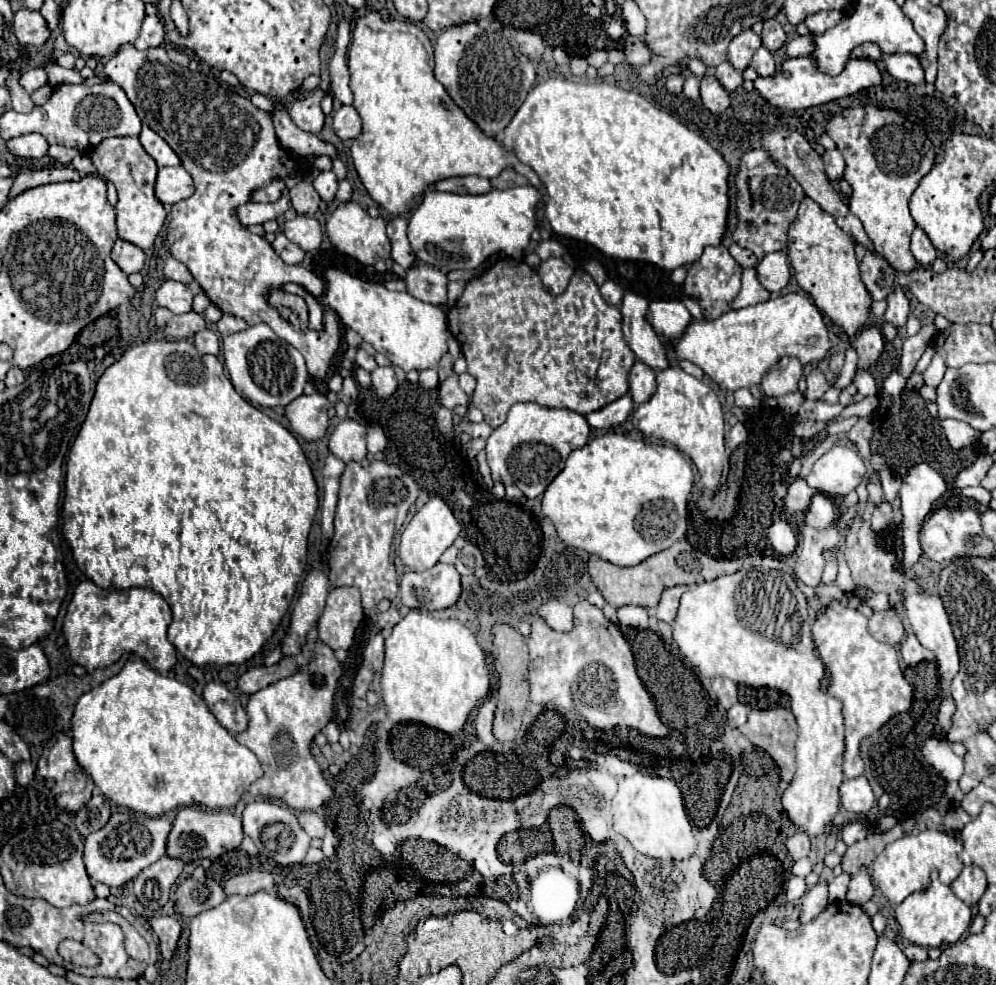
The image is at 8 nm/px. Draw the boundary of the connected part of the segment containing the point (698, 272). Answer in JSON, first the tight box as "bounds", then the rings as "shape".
{"bounds":[683,244,741,318],"shape":[[[723,244],[705,246],[701,258],[689,266],[687,280],[685,280],[683,288],[689,296],[699,300],[707,318],[717,318],[729,310],[727,308],[729,302],[741,288],[741,266],[737,264],[737,260],[733,260],[733,256],[729,254],[729,250]]]}

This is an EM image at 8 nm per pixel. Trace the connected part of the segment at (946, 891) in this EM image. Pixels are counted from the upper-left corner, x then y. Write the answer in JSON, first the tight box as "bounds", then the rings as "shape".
{"bounds":[895,876,971,948],"shape":[[[933,876],[933,882],[925,892],[915,892],[897,906],[895,918],[909,942],[923,948],[945,948],[949,944],[955,944],[969,928],[971,908],[961,902],[947,884],[941,884],[937,876]]]}

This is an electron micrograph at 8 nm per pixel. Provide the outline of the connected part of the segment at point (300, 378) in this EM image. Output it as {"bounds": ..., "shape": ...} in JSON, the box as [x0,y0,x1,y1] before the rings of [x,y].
{"bounds":[223,324,309,408],"shape":[[[255,324],[243,332],[225,336],[223,358],[235,390],[241,392],[249,402],[263,408],[291,404],[303,394],[303,386],[309,380],[305,358],[301,356],[301,352],[283,338],[279,338],[267,324]]]}

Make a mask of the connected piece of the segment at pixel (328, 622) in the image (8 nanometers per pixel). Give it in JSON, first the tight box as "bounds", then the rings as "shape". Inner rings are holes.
{"bounds":[319,588,363,650],"shape":[[[333,588],[327,596],[325,610],[319,618],[319,640],[331,650],[349,650],[355,630],[363,620],[361,596],[357,588]]]}

